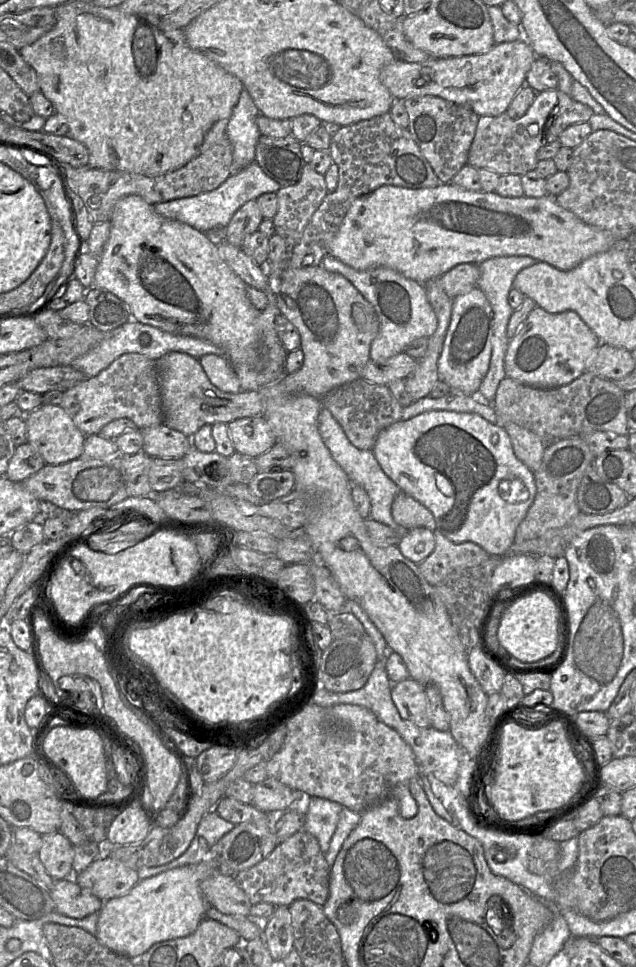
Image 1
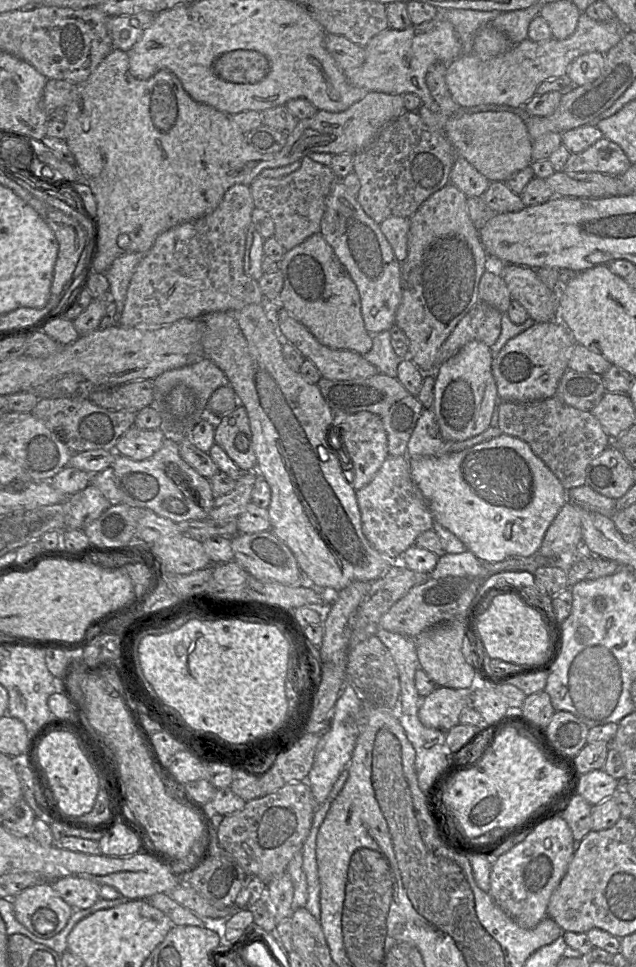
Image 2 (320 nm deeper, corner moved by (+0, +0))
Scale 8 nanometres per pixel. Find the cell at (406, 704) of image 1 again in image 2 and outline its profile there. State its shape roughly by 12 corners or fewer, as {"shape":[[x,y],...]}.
{"shape":[[436,687],[422,699],[424,726],[447,732],[471,706],[471,690]]}

